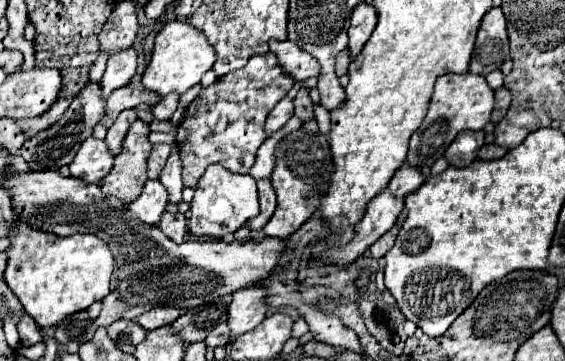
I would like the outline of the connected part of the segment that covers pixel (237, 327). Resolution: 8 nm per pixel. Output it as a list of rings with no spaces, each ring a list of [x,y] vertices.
[[[248,286],[232,294],[232,302],[228,304],[228,326],[230,326],[230,342],[232,344],[244,332],[250,332],[258,326],[266,316],[264,290],[260,286]]]

